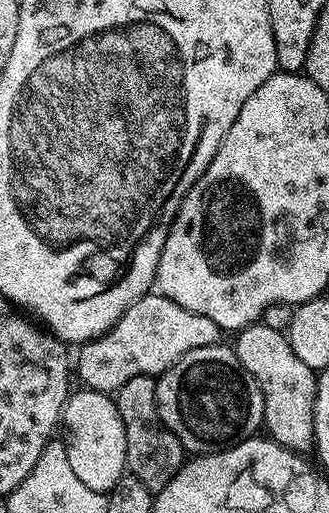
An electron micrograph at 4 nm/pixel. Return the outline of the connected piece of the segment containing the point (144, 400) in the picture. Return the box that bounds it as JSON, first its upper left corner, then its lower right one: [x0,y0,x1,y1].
[115,375,186,494]

